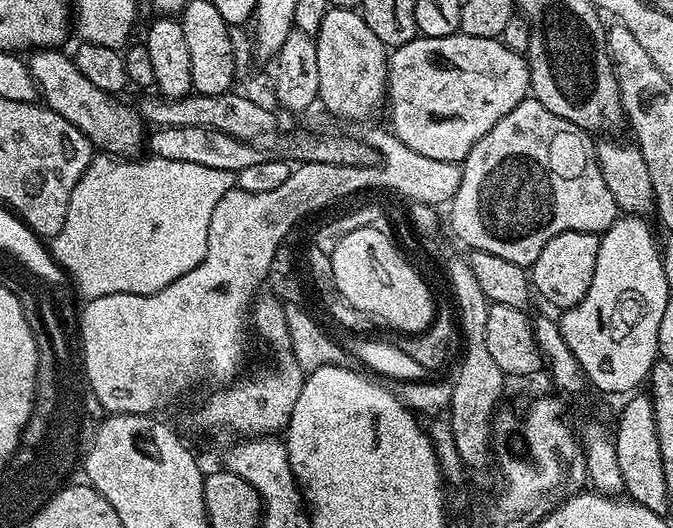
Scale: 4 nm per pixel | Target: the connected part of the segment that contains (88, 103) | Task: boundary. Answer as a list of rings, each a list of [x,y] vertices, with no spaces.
[[[37,49],[26,60],[45,107],[77,126],[91,141],[93,149],[121,158],[139,157],[146,148],[146,123],[143,117],[132,104],[123,104],[113,93],[91,85],[78,70],[75,59],[63,52],[61,49]]]

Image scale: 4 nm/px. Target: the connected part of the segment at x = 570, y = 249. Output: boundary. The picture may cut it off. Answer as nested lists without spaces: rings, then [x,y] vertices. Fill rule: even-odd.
[[[570,230],[550,238],[546,246],[542,246],[542,254],[530,266],[530,284],[536,292],[548,304],[553,304],[556,310],[572,308],[582,298],[586,298],[586,290],[590,290],[590,282],[594,282],[594,266],[598,262],[598,250],[600,249],[600,236],[594,232],[579,232]]]

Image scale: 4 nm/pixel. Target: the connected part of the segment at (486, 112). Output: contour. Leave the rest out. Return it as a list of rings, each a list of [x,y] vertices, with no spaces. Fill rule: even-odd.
[[[463,34],[446,37],[417,35],[416,39],[391,49],[388,57],[386,112],[392,132],[401,145],[426,155],[459,165],[470,150],[514,106],[529,95],[528,61],[523,55],[505,46],[503,39],[470,38]]]

